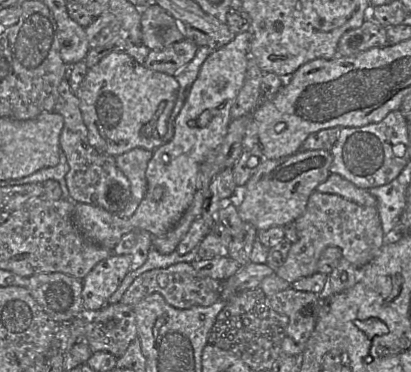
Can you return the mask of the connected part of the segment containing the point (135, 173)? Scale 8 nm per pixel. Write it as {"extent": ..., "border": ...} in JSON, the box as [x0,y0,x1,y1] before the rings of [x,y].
{"extent":[115,148,153,218],"border":[[[134,148],[115,157],[117,167],[128,178],[131,187],[131,197],[125,208],[117,213],[121,218],[129,218],[136,211],[146,194],[146,169],[153,151]]]}

